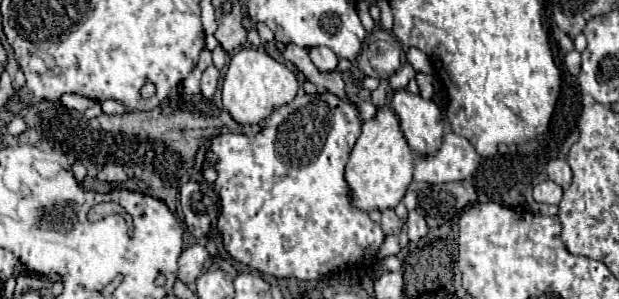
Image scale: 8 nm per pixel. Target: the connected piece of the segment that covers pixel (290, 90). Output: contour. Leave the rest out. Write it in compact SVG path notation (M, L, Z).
M242 49L228 65L222 83L222 103L232 119L240 125L256 125L264 121L274 109L290 103L296 97L298 81L290 69L274 61L266 51Z

